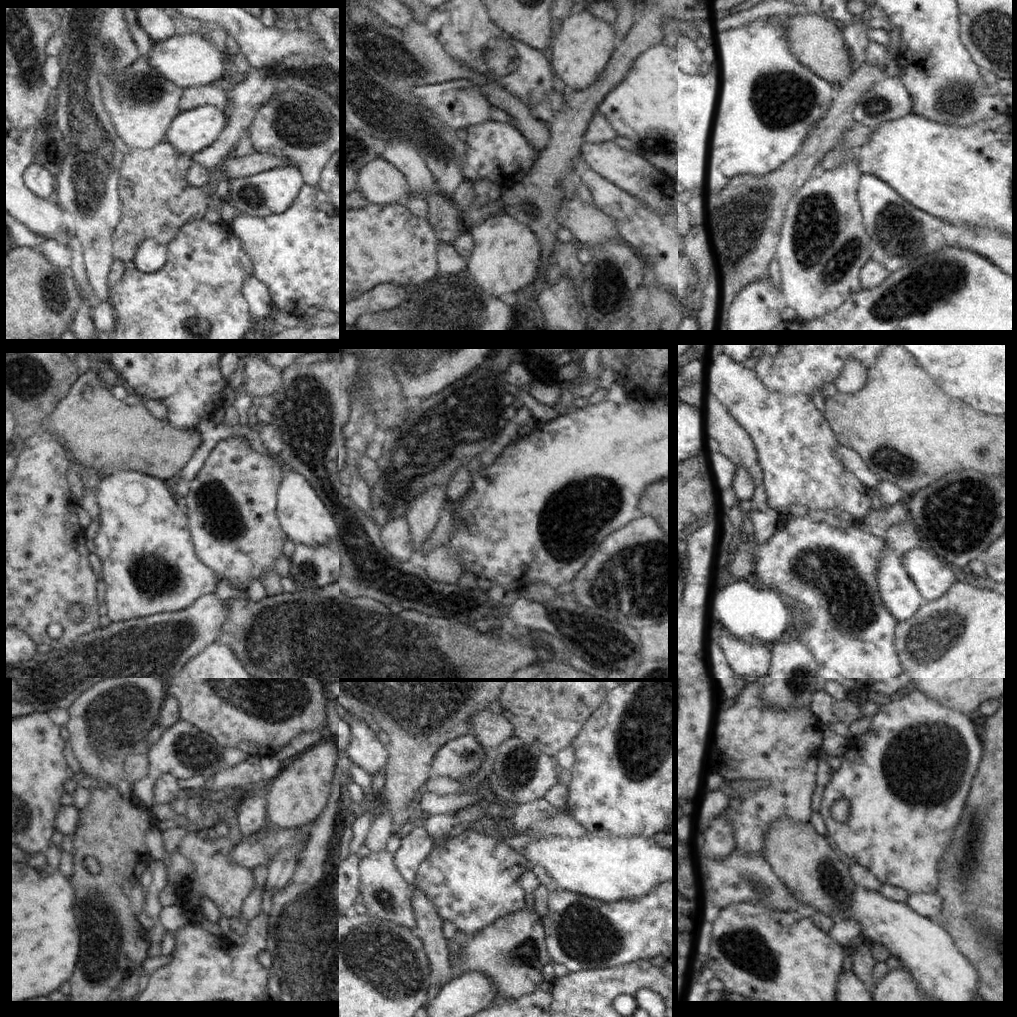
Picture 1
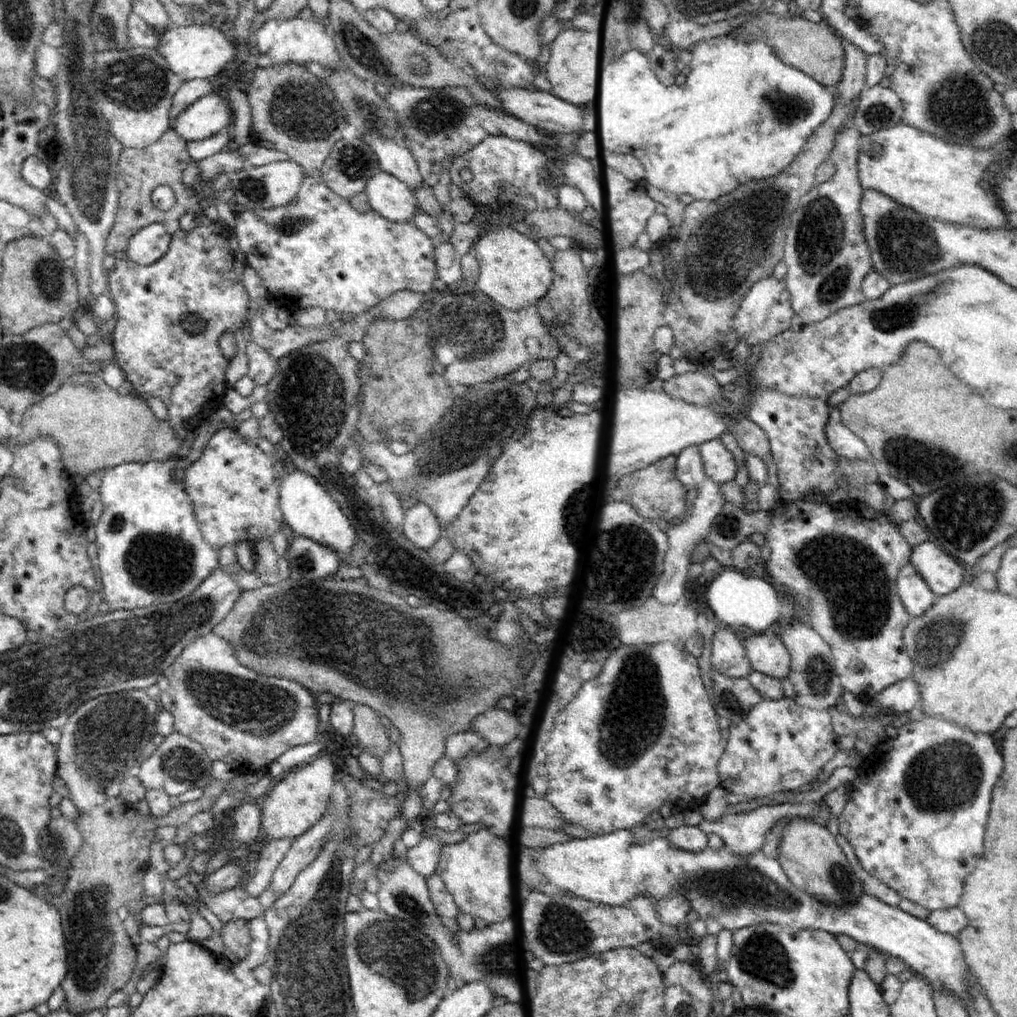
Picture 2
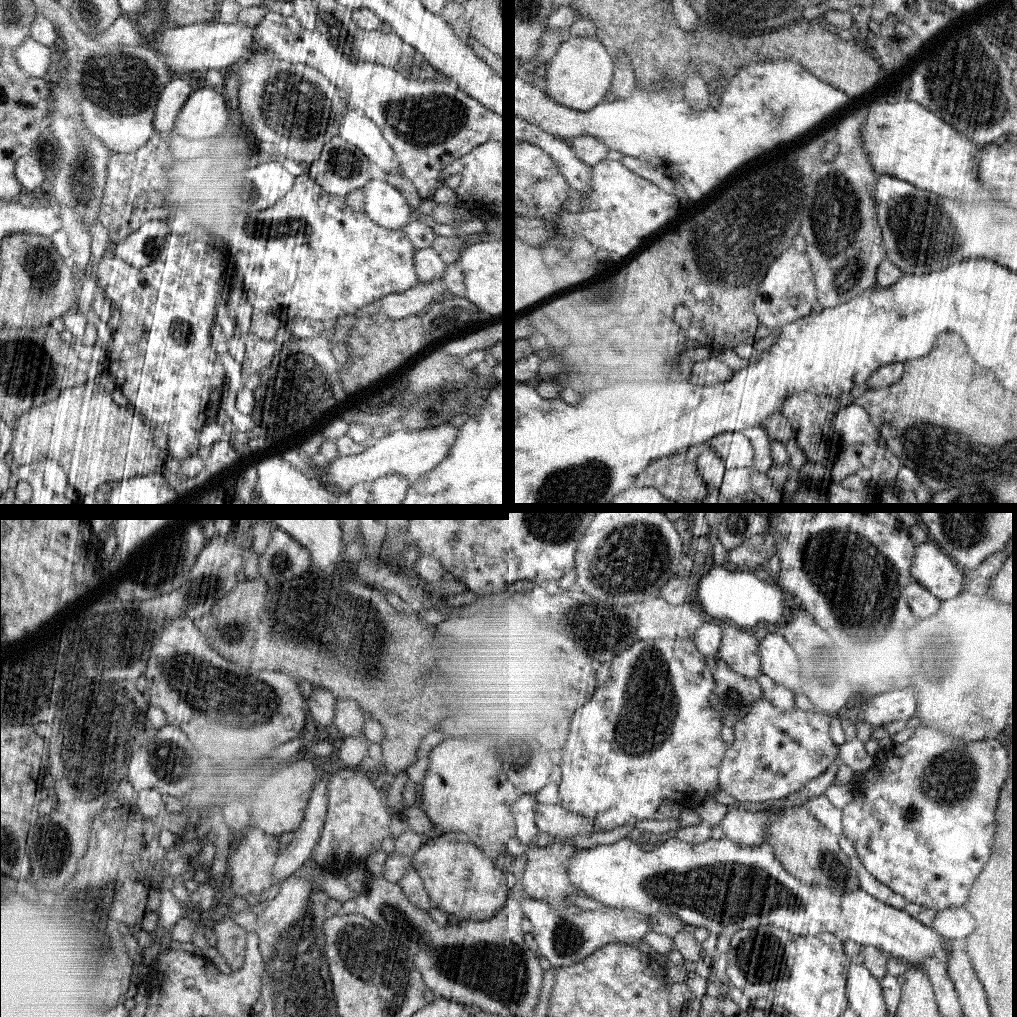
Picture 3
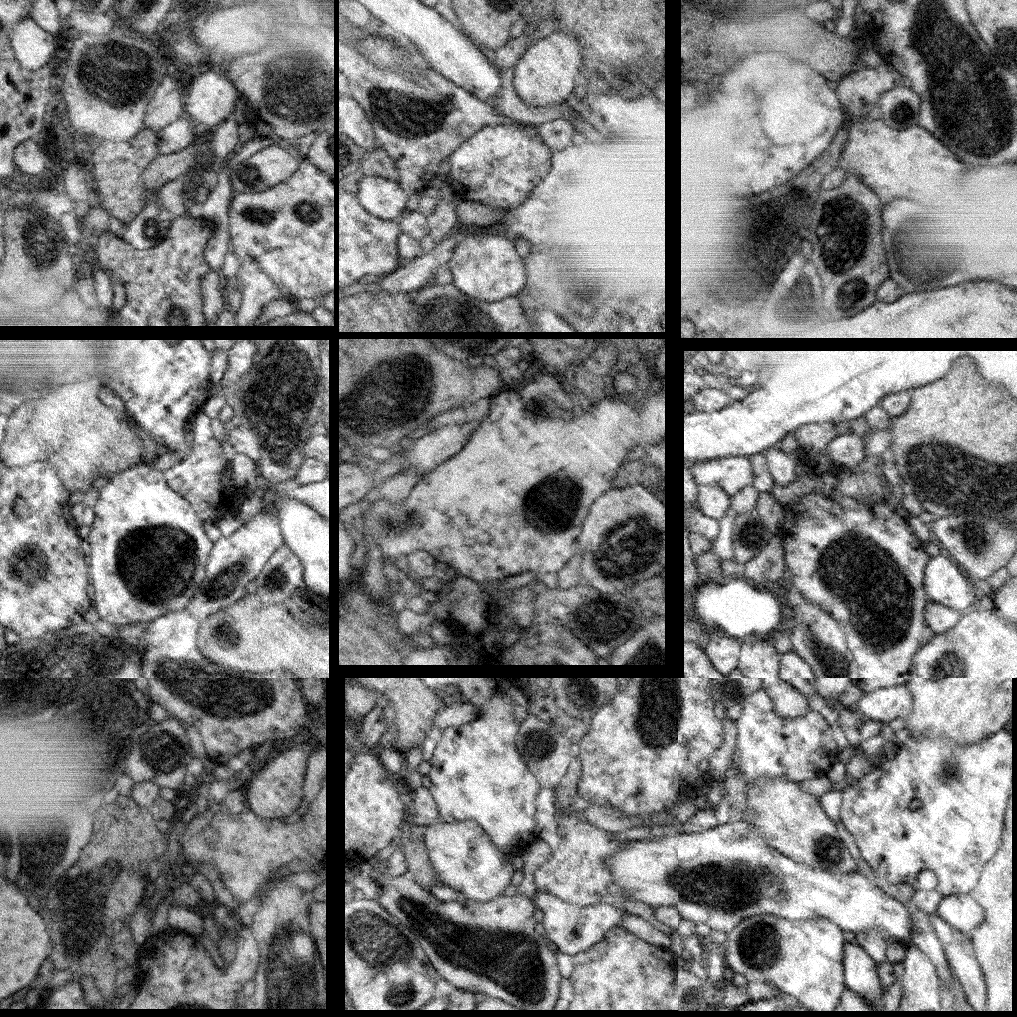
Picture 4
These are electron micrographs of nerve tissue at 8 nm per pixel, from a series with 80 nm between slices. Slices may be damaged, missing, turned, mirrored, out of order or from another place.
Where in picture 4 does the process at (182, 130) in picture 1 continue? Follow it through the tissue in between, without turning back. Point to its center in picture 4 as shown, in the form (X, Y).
(210, 98)

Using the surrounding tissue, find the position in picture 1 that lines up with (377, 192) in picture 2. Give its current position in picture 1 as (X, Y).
(379, 182)

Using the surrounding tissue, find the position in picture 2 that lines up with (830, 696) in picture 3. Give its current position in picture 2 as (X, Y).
(827, 695)

